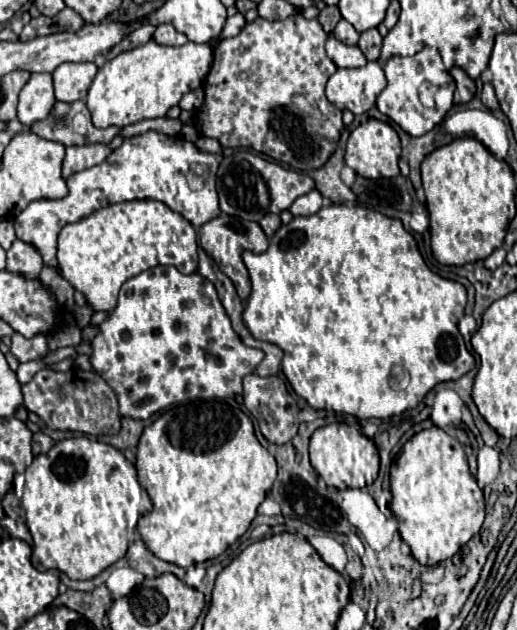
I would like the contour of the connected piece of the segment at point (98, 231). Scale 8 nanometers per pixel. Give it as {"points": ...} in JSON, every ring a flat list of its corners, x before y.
{"points":[[132,200,122,204,110,204,106,208,96,210,88,218,66,224,58,238,58,264,62,268,62,276,74,286,74,290,82,292,88,306,92,310,108,312,112,306,116,306,116,298,120,292,120,286,130,280,132,276,154,268,158,264,162,266,176,266,182,274,192,274,198,268,198,236,194,226,182,218,180,214,172,212,166,204,154,202,154,200]]}

